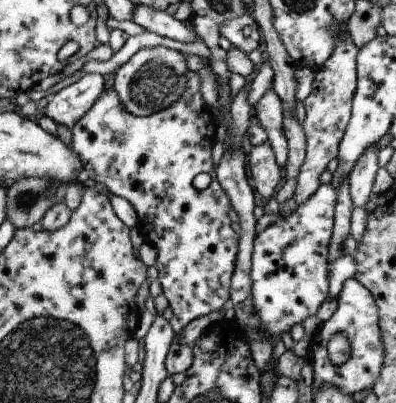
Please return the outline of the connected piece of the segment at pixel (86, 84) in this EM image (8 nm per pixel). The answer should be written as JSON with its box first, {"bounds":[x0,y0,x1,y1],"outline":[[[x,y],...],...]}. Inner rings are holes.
{"bounds":[45,73,106,131],"outline":[[[91,73],[80,81],[68,86],[50,97],[45,115],[74,131],[75,127],[88,115],[106,92],[106,77]]]}

